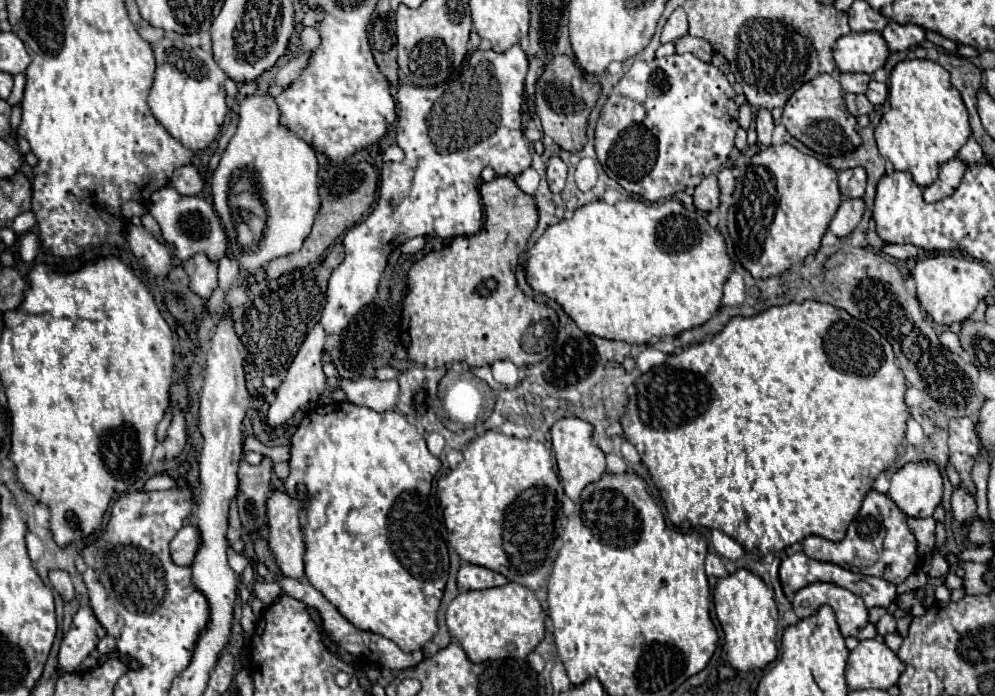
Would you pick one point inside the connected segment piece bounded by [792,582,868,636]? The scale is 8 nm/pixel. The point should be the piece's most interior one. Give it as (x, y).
(852, 614)

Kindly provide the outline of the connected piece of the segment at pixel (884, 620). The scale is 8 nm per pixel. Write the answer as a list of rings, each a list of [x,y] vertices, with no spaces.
[[[884,614],[880,618],[880,622],[876,624],[876,628],[878,628],[878,636],[892,634],[892,632],[896,632],[896,618],[892,614]]]

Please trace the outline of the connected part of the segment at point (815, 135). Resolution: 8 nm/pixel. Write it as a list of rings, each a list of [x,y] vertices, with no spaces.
[[[820,74],[808,84],[802,84],[786,102],[782,124],[798,138],[806,148],[822,156],[846,156],[862,146],[862,138],[856,130],[856,118],[848,112],[840,82],[830,74]]]

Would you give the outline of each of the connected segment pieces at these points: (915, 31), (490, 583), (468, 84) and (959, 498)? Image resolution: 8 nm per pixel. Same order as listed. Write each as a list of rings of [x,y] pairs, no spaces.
[[[890,20],[886,24],[886,28],[882,30],[882,36],[884,36],[890,52],[898,52],[898,50],[908,50],[908,48],[918,46],[924,40],[924,30],[914,24],[902,26],[902,24]]]
[[[462,564],[458,572],[458,588],[462,590],[484,590],[484,588],[496,588],[504,586],[508,580],[500,576],[498,572],[492,572],[484,566],[474,566],[474,564]]]
[[[520,46],[502,54],[476,50],[460,74],[446,84],[432,88],[400,84],[396,88],[400,108],[396,146],[404,152],[404,160],[382,166],[378,200],[372,212],[344,234],[346,256],[330,276],[328,302],[320,320],[328,334],[340,334],[352,316],[374,300],[388,254],[402,242],[414,236],[454,238],[481,229],[478,182],[486,166],[516,178],[532,164],[520,122],[526,70],[528,60]]]
[[[962,488],[954,490],[954,494],[952,494],[952,514],[960,522],[970,522],[976,516],[974,496],[966,494]]]

